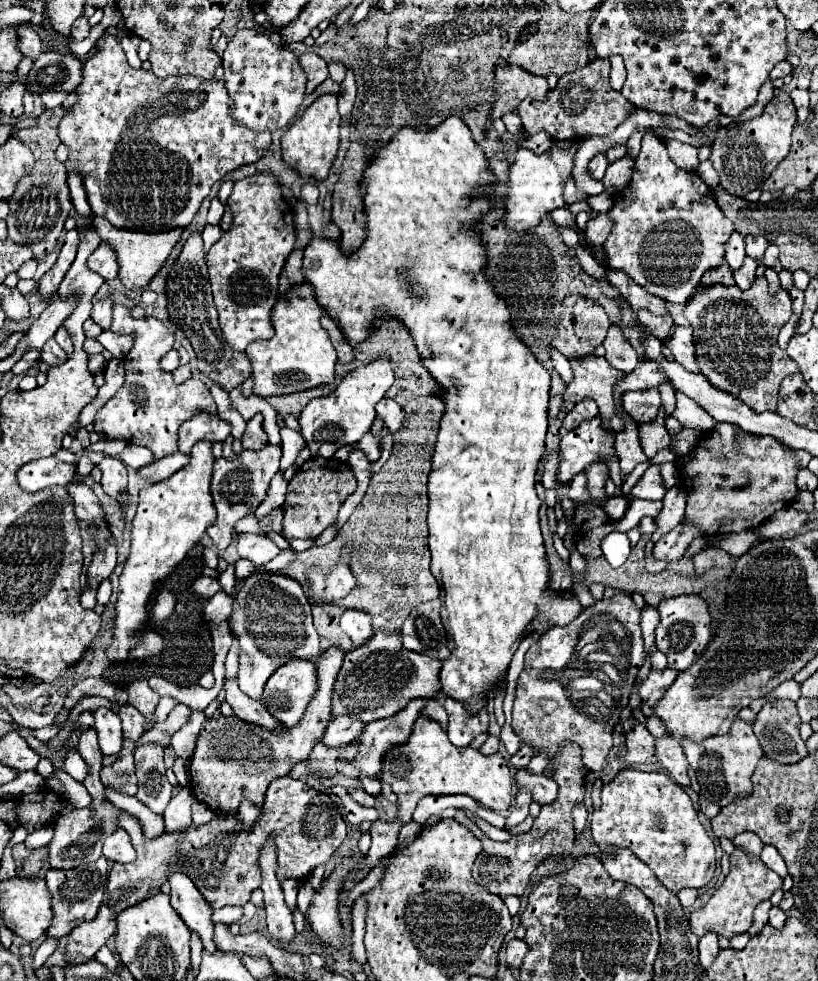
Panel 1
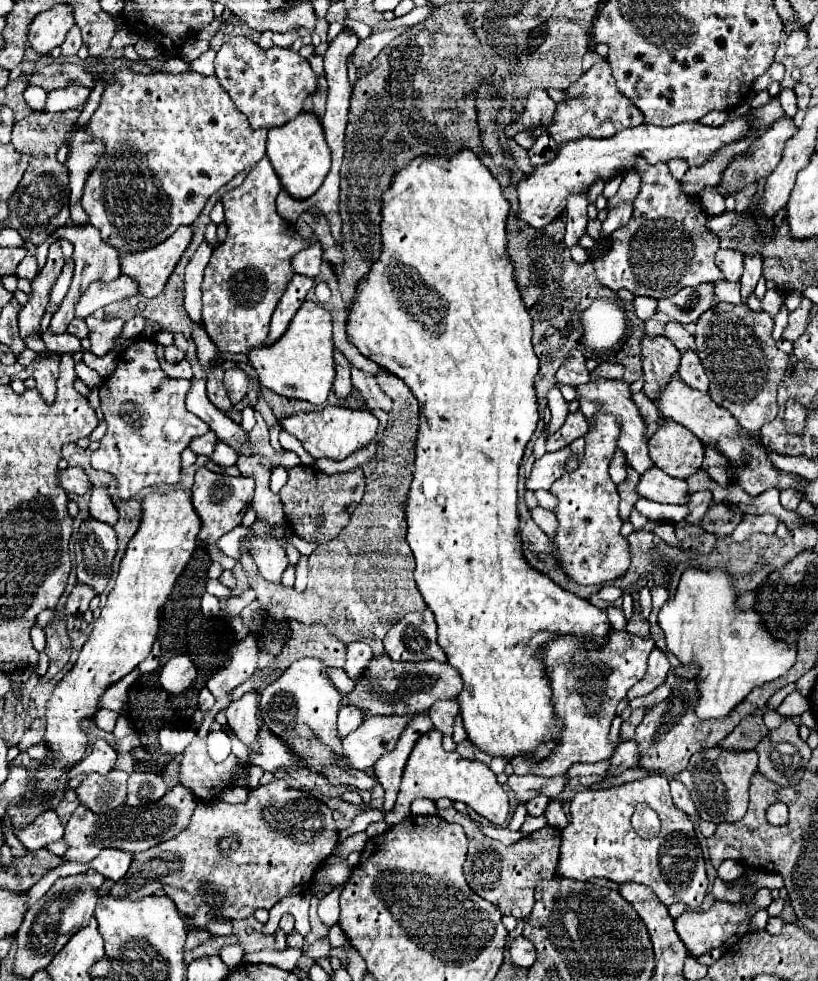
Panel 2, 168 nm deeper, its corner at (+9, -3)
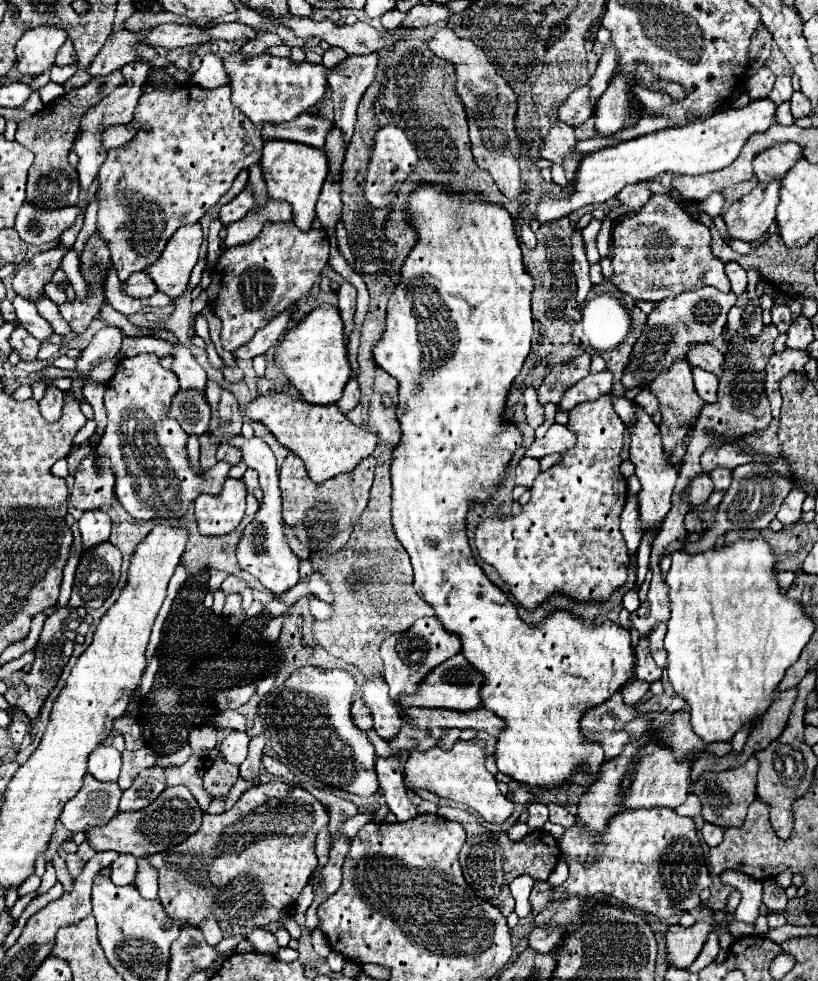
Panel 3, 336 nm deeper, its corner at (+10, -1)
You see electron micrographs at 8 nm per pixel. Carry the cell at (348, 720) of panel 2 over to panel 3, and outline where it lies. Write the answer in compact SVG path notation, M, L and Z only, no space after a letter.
M357 697L355 699L355 703L353 703L353 721L355 721L355 725L359 727L359 729L363 729L363 731L369 731L371 727L373 727L373 717L371 717L371 709L365 705L365 701L361 699L361 697Z

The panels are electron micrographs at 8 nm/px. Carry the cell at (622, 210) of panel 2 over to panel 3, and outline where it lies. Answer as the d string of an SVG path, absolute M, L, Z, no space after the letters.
M641 181L637 185L627 185L617 197L623 207L627 207L631 213L637 213L649 201L651 195L653 193L649 191L649 181Z

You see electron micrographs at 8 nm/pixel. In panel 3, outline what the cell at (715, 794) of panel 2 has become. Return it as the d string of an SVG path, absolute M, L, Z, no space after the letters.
M751 757L747 763L743 763L741 767L729 769L729 771L721 771L721 773L703 773L699 777L699 781L693 785L693 793L701 799L703 805L703 819L707 823L719 825L723 829L727 827L741 827L747 815L749 805L753 803L753 799L757 797L755 793L755 785L757 785L757 759Z

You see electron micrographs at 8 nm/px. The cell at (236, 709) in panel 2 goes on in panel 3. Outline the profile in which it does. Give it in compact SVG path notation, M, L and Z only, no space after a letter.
M233 731L231 735L227 735L223 741L221 741L221 747L219 747L219 753L223 755L223 759L227 763L233 763L233 765L241 765L247 757L247 745L249 745L249 737L247 733L243 731Z

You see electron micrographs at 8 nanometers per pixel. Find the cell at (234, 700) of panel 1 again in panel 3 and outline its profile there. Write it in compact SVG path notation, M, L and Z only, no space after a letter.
M411 707L405 711L403 717L403 727L399 731L399 735L389 741L391 749L405 749L405 751L427 751L431 747L437 745L439 739L443 739L445 731L449 729L477 729L477 731L485 731L489 735L501 733L501 721L497 719L495 713L489 713L489 709L481 707L477 711L469 711L469 713L457 713L457 711L449 711L449 709L419 709L419 707Z

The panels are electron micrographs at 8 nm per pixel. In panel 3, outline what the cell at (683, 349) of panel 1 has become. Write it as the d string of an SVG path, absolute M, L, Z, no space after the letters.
M693 369L693 381L695 381L695 389L697 393L707 401L713 403L717 401L717 387L719 387L719 379L713 373L707 373L703 369Z

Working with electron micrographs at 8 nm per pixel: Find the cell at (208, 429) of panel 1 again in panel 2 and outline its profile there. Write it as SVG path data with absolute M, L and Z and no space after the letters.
M208 431L206 435L202 435L202 437L198 437L198 439L192 439L188 447L190 447L190 451L192 451L194 455L206 455L206 457L210 457L212 451L214 451L214 443L216 443L214 433Z

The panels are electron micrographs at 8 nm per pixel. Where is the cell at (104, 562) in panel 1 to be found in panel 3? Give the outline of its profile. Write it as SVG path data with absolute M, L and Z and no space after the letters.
M69 607L65 609L59 609L57 613L49 615L49 619L45 621L45 627L43 627L43 633L39 637L39 643L35 647L35 661L31 665L31 671L23 677L23 681L17 685L17 687L8 688L5 693L5 699L9 701L11 707L15 709L21 709L29 719L37 719L39 717L39 711L47 699L47 695L53 691L53 687L57 685L59 681L59 675L61 671L65 669L69 657L71 657L71 651L73 651L73 643L69 639L63 637L63 623L67 621L69 617Z

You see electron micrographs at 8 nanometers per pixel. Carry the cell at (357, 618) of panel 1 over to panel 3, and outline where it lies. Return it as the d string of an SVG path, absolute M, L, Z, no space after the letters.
M383 677L363 683L363 699L367 701L373 713L373 729L383 741L391 741L397 737L401 729L401 717L397 713L397 705L389 699L389 687Z

